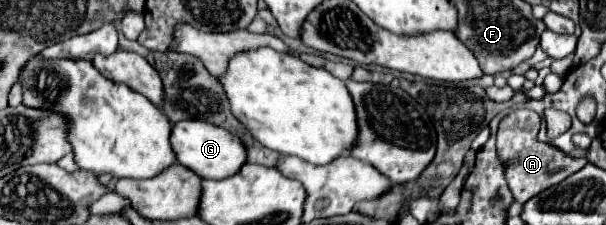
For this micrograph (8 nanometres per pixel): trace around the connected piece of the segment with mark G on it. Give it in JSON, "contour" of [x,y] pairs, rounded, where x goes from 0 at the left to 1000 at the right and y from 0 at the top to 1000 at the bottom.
{"contour":[[[294,538],[284,564],[281,644],[290,716],[333,796],[370,796],[403,733],[403,644],[396,644],[393,609],[356,556],[343,556],[340,538]]]}

